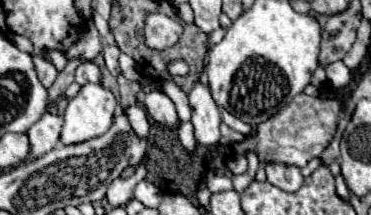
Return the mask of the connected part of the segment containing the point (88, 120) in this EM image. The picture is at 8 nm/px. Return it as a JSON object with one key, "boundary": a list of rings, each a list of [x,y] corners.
{"boundary":[[[93,83],[81,87],[65,107],[61,143],[75,145],[107,133],[113,123],[115,105],[117,101],[107,87]]]}

